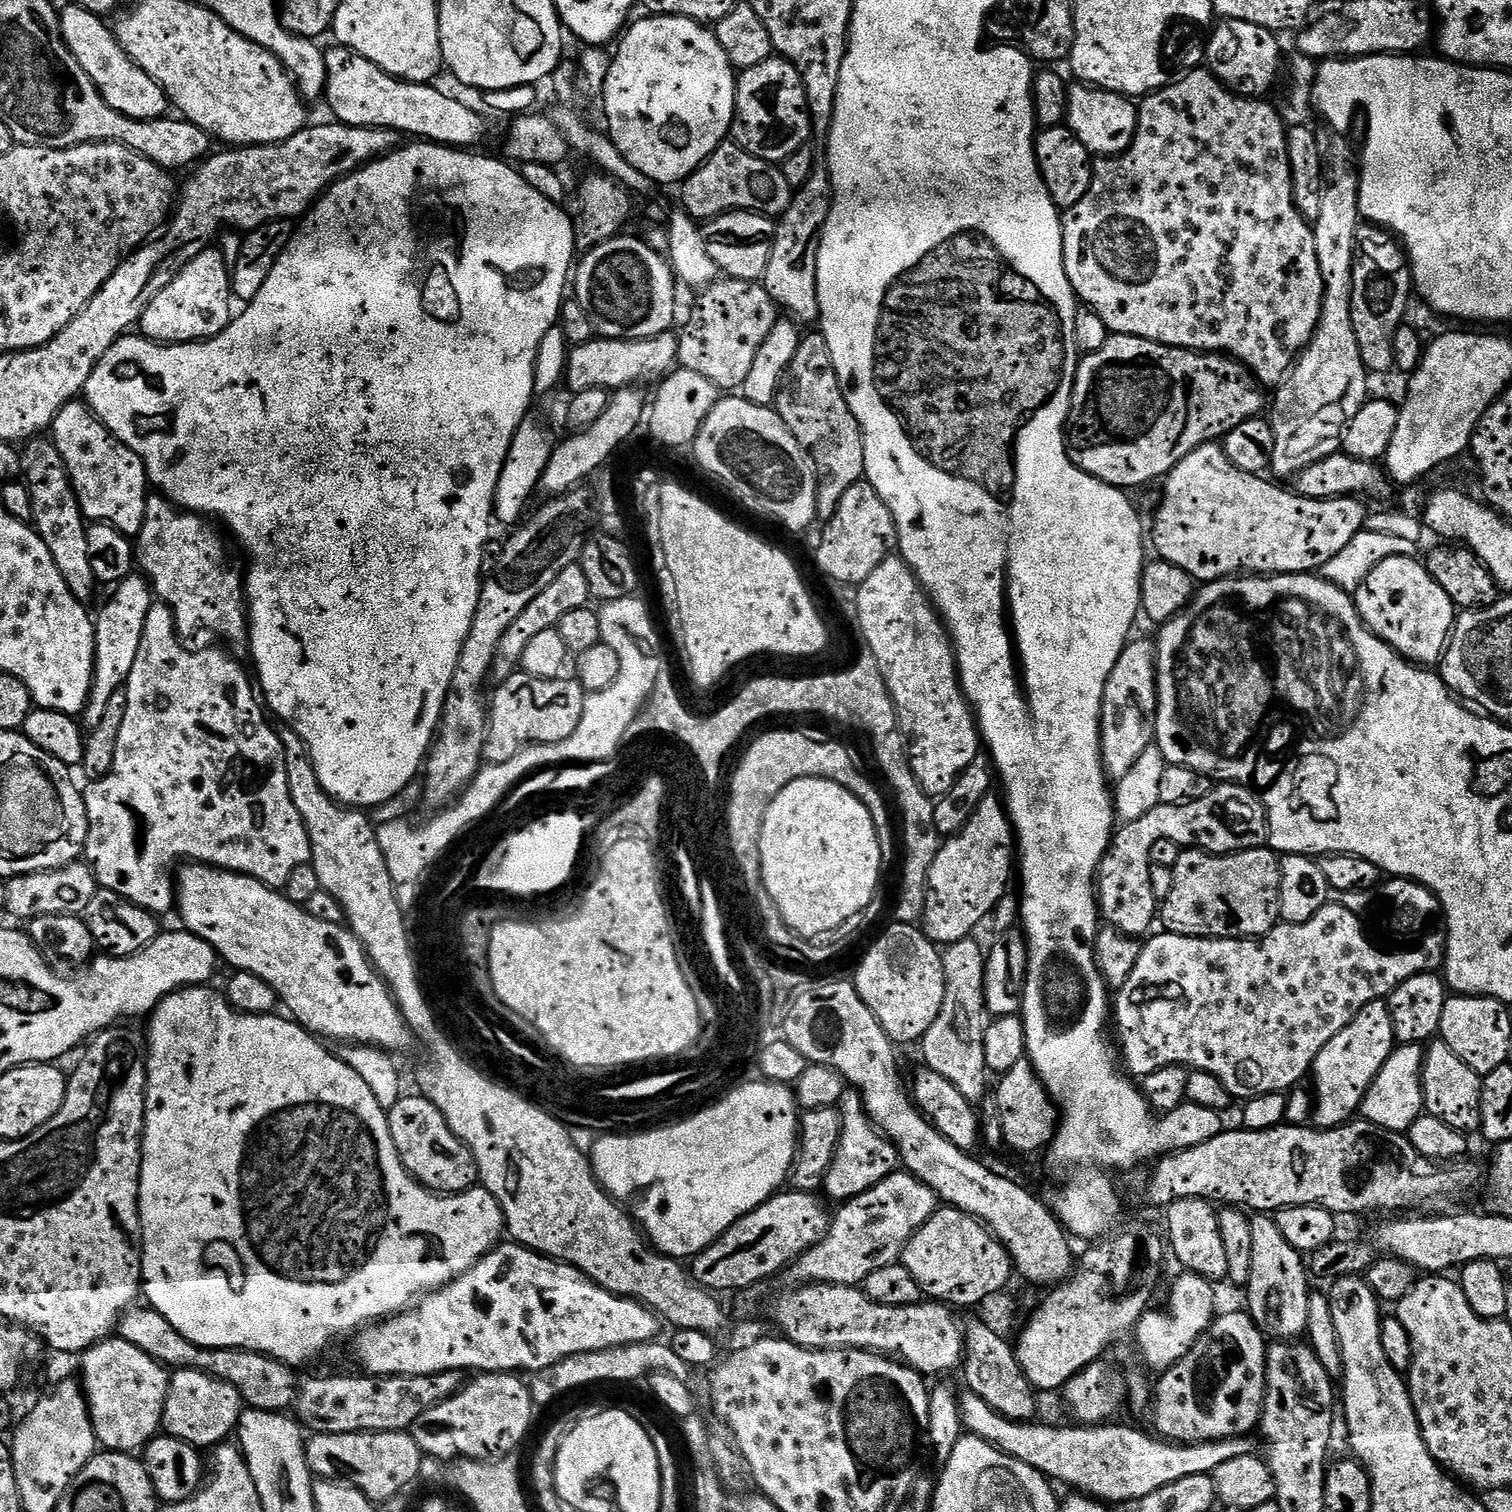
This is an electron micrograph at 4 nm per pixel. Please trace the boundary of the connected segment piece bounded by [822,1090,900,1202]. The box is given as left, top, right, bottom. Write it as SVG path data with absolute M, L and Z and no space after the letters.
M845 1090L838 1103L842 1134L836 1147L834 1162L830 1162L830 1170L824 1179L823 1195L835 1202L852 1200L858 1194L866 1194L878 1182L886 1179L890 1173L897 1171L900 1164L900 1153L891 1140L873 1124L868 1112L864 1109L864 1100L859 1092Z

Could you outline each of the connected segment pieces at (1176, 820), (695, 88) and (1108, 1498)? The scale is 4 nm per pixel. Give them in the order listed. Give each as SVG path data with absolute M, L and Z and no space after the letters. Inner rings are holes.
M1217 783L1198 802L1186 802L1186 806L1166 806L1159 804L1148 811L1142 818L1127 821L1115 833L1111 846L1100 864L1097 875L1097 903L1103 923L1109 929L1125 932L1128 936L1143 937L1143 932L1158 920L1158 901L1154 898L1153 886L1150 883L1150 870L1153 862L1150 850L1155 843L1168 840L1180 845L1181 849L1199 848L1206 852L1215 852L1225 856L1228 852L1241 852L1251 848L1262 848L1268 844L1268 811L1259 795L1252 793L1251 787L1242 784Z
M648 14L645 17L625 34L620 49L614 52L610 74L606 74L602 97L604 116L608 119L606 133L624 161L646 174L653 185L679 185L701 168L731 133L736 113L737 73L726 58L726 50L718 46L718 38L711 27L685 16ZM648 120L656 120L656 128L648 128Z
M969 1391L960 1396L959 1423L965 1424L971 1435L990 1442L1010 1458L1018 1458L1018 1462L1026 1462L1026 1466L1038 1470L1049 1481L1069 1484L1077 1493L1112 1506L1128 1504L1131 1500L1139 1502L1146 1494L1154 1494L1154 1490L1162 1490L1162 1486L1170 1486L1170 1482L1182 1478L1211 1476L1218 1466L1233 1458L1255 1456L1258 1452L1251 1435L1204 1440L1201 1444L1177 1444L1117 1422L1055 1428L1052 1424L1011 1420Z

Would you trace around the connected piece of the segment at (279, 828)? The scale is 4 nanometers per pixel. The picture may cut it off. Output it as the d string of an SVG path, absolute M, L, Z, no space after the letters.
M163 602L152 603L150 614L146 614L146 626L142 630L142 646L138 650L138 658L134 658L134 670L130 670L130 678L126 685L128 693L126 718L122 718L122 730L118 730L118 746L114 750L112 772L101 780L91 781L87 785L89 788L83 789L84 805L88 815L88 837L84 843L83 855L86 857L88 867L96 875L97 885L106 890L114 890L114 894L122 894L122 898L142 906L153 914L160 914L164 908L164 887L167 884L169 887L170 884L168 868L175 869L176 860L206 864L213 868L222 868L225 872L238 872L242 876L249 876L262 882L268 888L282 890L286 886L286 878L294 874L294 866L302 866L312 859L308 831L290 798L284 743L280 741L280 732L268 725L269 717L258 699L258 692L249 669L247 672L231 656L233 653L223 647L191 652L190 649L184 648L179 638L181 639L176 627L176 613L172 611L172 607Z

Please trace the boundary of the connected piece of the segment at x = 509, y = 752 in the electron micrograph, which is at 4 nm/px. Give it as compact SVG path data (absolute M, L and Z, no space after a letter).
M518 670L510 678L499 681L496 693L490 696L490 719L488 721L488 744L484 759L488 764L510 762L529 744L562 742L578 730L584 713L585 690L575 678L534 678Z

